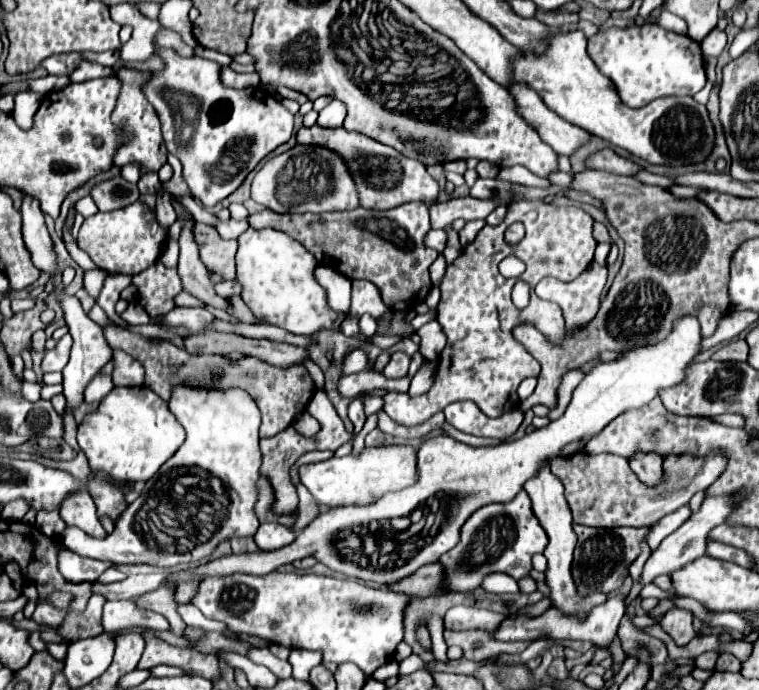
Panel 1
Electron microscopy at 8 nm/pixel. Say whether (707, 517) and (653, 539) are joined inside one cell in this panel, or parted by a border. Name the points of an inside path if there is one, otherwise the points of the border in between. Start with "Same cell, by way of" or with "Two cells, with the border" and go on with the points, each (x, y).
Two cells, with the border (652, 550), (655, 550), (667, 535), (679, 529), (692, 514)

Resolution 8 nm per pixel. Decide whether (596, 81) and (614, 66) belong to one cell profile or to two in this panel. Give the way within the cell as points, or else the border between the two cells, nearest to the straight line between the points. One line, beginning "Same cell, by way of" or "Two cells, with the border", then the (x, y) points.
Two cells, with the border (588, 39), (588, 52), (591, 55), (591, 59), (595, 61), (601, 73), (611, 79), (621, 101), (628, 107)

